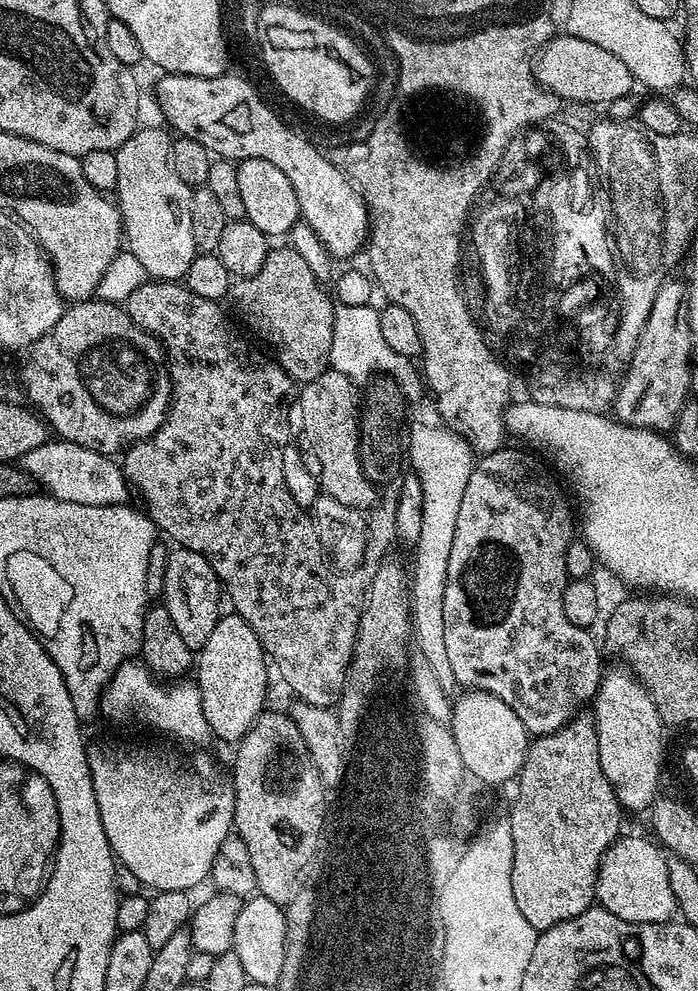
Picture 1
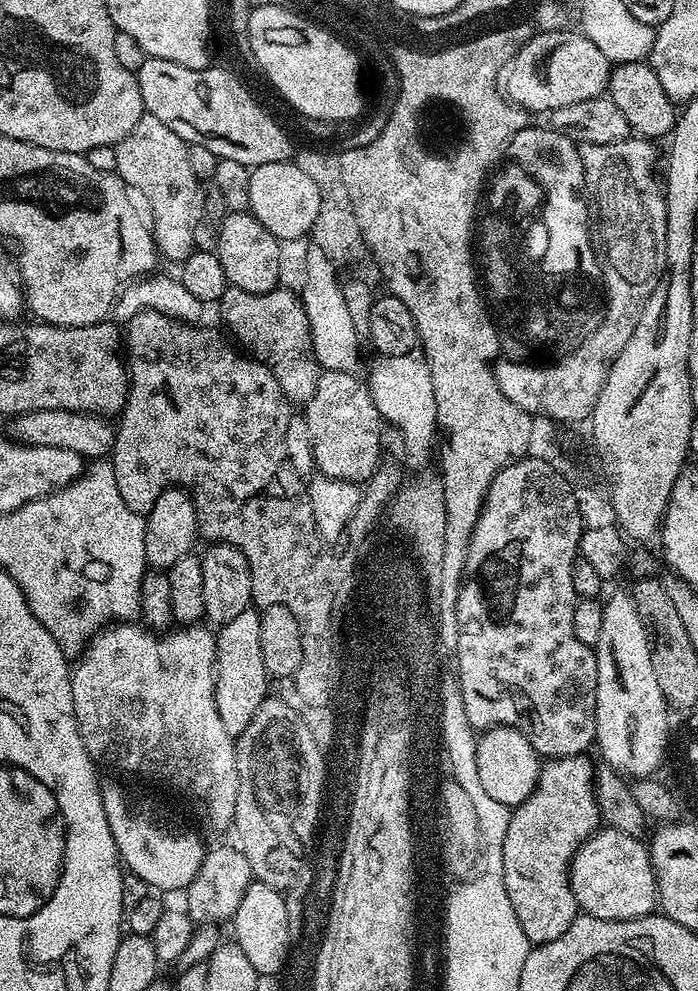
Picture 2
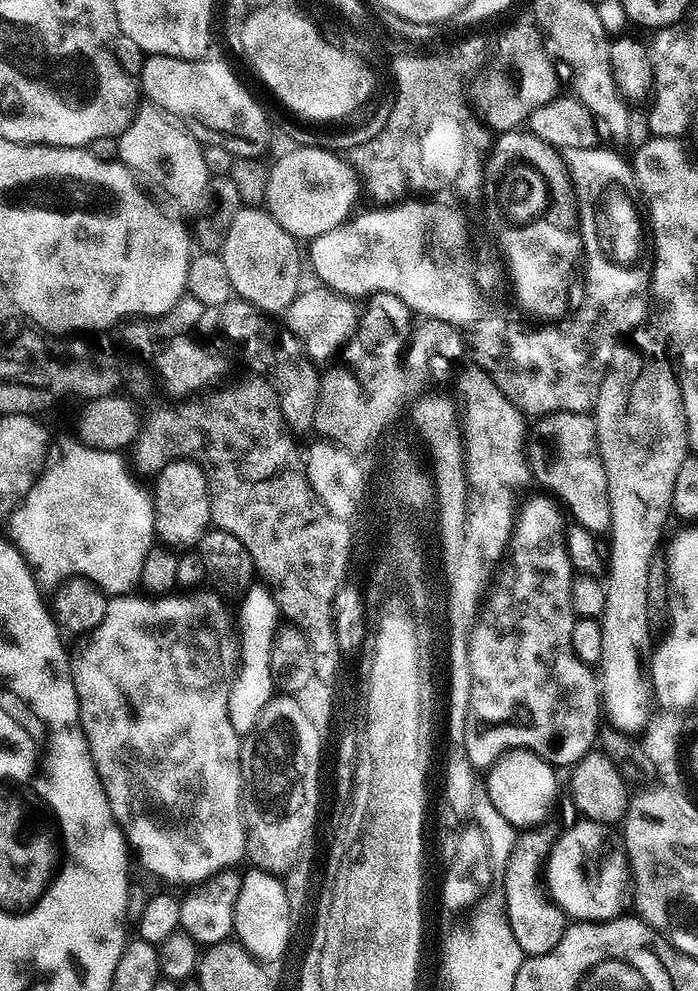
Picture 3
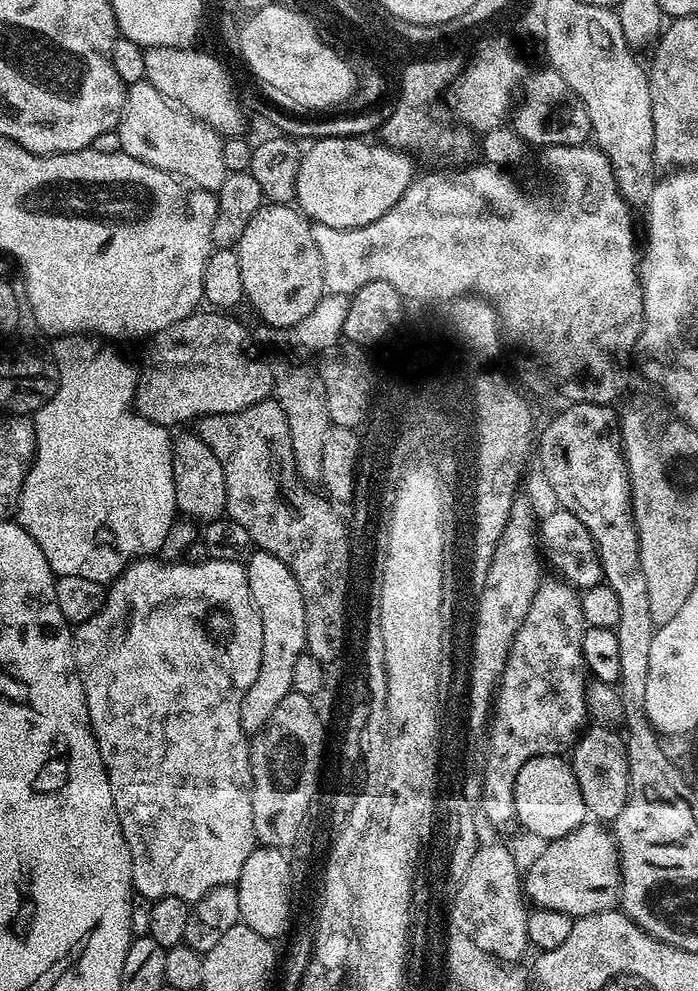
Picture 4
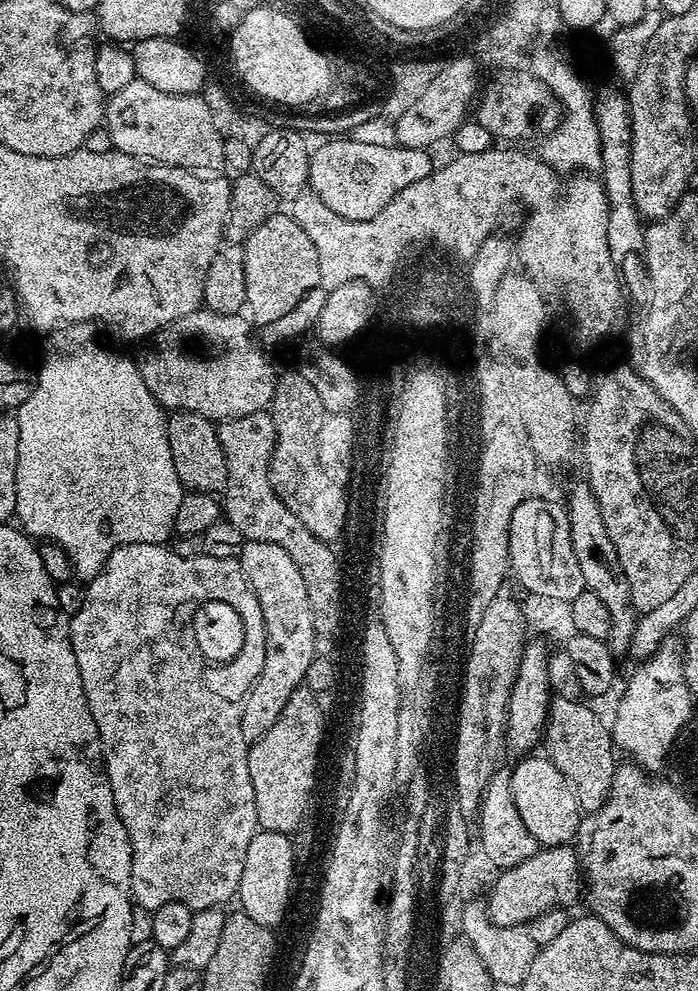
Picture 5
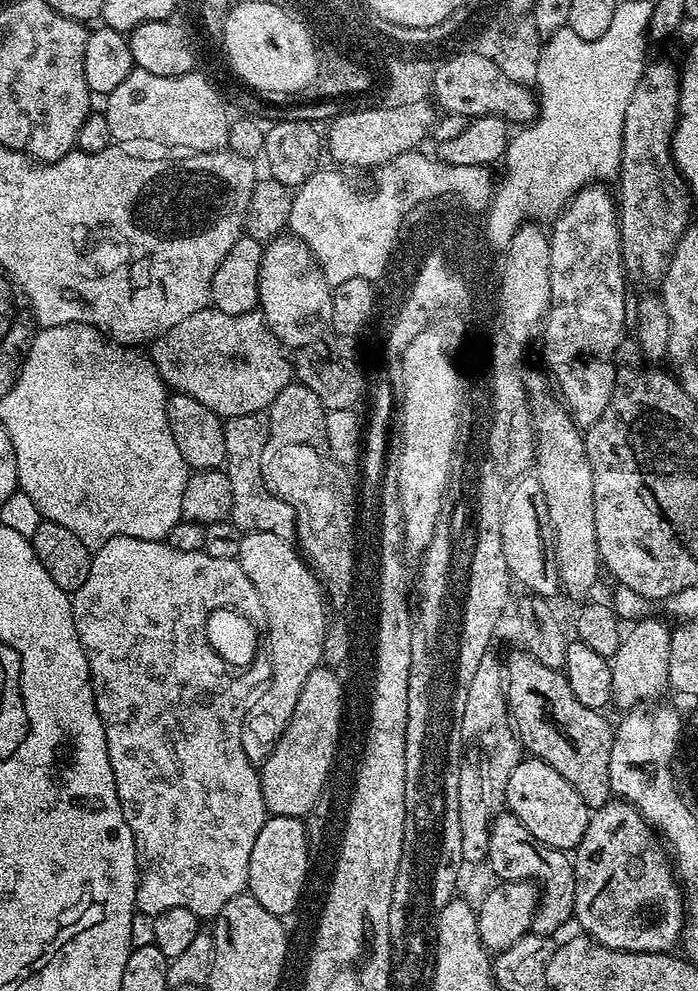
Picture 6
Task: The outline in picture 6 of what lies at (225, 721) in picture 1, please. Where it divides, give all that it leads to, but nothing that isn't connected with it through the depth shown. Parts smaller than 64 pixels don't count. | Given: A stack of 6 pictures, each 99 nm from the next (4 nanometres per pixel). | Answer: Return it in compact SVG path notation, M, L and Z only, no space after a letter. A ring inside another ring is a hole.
M265 532L243 533L238 562L246 578L250 578L258 597L258 604L264 607L264 616L268 619L266 647L272 663L272 673L268 683L252 701L245 721L242 722L242 750L254 766L259 766L266 758L270 758L274 746L282 738L290 722L290 714L294 714L294 706L298 706L298 694L302 694L302 686L306 686L306 678L310 678L310 670L314 670L314 666L318 666L324 658L324 633L328 631L330 616L326 611L326 596L316 572L285 537Z

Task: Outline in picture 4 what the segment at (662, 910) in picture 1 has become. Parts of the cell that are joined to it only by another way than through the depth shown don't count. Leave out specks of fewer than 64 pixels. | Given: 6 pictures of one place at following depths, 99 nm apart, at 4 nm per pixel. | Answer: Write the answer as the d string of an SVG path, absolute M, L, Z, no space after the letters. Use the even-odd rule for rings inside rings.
M585 822L583 824L579 824L574 830L570 830L570 834L566 834L562 838L558 838L557 840L547 841L543 845L544 849L541 850L540 853L537 854L536 857L532 860L532 865L529 866L528 872L523 873L522 876L522 892L525 897L529 901L533 900L535 907L537 909L546 911L546 912L560 912L564 916L570 917L578 917L578 916L589 916L590 914L594 914L595 912L606 912L609 911L617 903L618 900L618 889L620 886L620 868L619 861L616 858L616 843L613 840L611 833L607 827L601 826L596 822Z

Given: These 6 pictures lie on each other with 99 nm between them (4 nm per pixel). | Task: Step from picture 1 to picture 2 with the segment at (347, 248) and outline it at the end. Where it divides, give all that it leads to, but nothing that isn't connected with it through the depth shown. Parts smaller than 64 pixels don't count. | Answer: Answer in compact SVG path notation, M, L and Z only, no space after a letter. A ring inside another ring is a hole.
M149 56L136 72L136 81L145 113L170 126L185 144L206 146L217 158L242 162L250 170L266 162L288 160L294 145L287 134L231 74L227 67L187 68Z

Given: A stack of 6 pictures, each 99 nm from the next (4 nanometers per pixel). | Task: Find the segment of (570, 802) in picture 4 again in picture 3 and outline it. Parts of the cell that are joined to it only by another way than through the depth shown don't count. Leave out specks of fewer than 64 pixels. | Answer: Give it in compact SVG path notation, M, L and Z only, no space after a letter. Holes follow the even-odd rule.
M516 748L513 752L505 752L504 755L492 765L490 769L490 775L492 775L492 777L490 777L488 783L486 783L488 798L492 805L496 808L501 820L503 820L503 823L508 826L509 824L513 824L513 826L516 827L516 830L531 830L537 826L543 825L545 823L543 820L551 814L552 803L556 800L556 772L557 769L553 767L553 765L549 764L547 760L542 759L538 754L534 754L525 748Z

